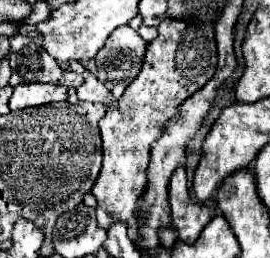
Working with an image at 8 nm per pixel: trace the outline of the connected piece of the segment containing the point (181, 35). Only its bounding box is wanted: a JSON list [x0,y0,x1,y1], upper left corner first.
[91,17,217,241]

